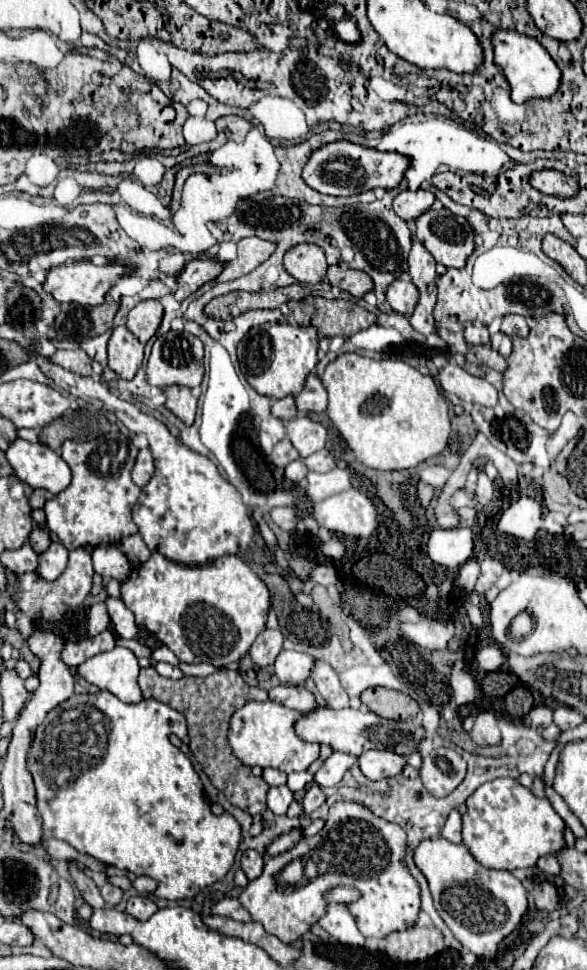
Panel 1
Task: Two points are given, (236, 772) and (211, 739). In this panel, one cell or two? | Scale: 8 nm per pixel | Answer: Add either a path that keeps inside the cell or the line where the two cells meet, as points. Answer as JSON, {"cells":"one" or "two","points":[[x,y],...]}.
{"cells":"one","points":[[213,763]]}

